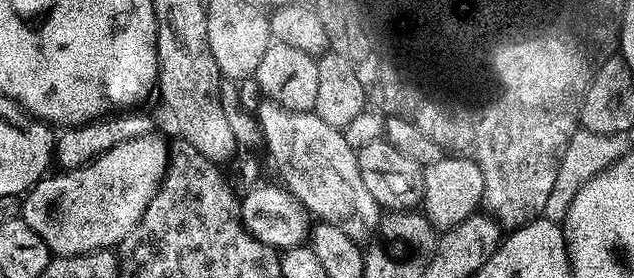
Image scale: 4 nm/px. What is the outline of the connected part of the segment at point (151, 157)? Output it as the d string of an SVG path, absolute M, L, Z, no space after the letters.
M156 135L129 140L117 144L98 158L80 166L77 170L54 173L36 182L33 189L24 195L21 204L21 217L25 219L31 232L35 232L47 244L54 255L71 258L79 254L94 254L97 250L113 250L120 247L125 238L133 231L135 224L147 212L147 204L161 187L168 166L168 147L166 139Z

